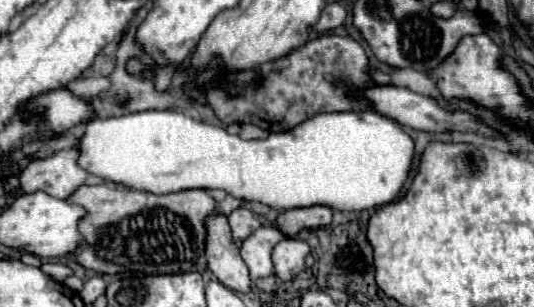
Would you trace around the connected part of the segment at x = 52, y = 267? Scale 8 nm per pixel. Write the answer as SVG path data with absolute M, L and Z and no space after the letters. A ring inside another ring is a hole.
M45 263L41 267L49 277L57 279L57 281L63 281L63 275L73 275L73 271L67 267L67 265L61 265L61 263Z

